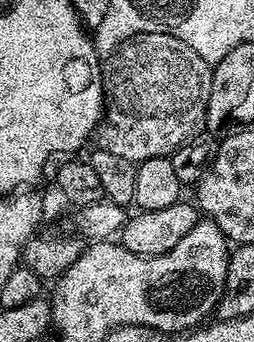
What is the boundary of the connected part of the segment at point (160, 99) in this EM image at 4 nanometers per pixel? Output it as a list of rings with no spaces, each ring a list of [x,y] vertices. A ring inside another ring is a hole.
[[[153,32],[131,36],[103,61],[102,75],[104,115],[94,133],[96,148],[110,150],[110,154],[118,154],[118,158],[139,162],[146,158],[171,157],[183,144],[195,141],[205,131],[212,68],[198,54],[194,54],[182,38]]]

